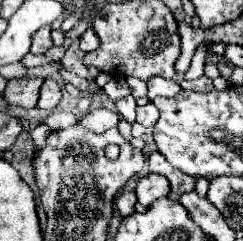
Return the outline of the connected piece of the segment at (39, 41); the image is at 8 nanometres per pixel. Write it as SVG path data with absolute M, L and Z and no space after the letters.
M40 28L36 34L34 34L34 40L32 40L32 54L46 54L48 48L52 48L54 42L52 42L52 36L50 36L50 28Z

